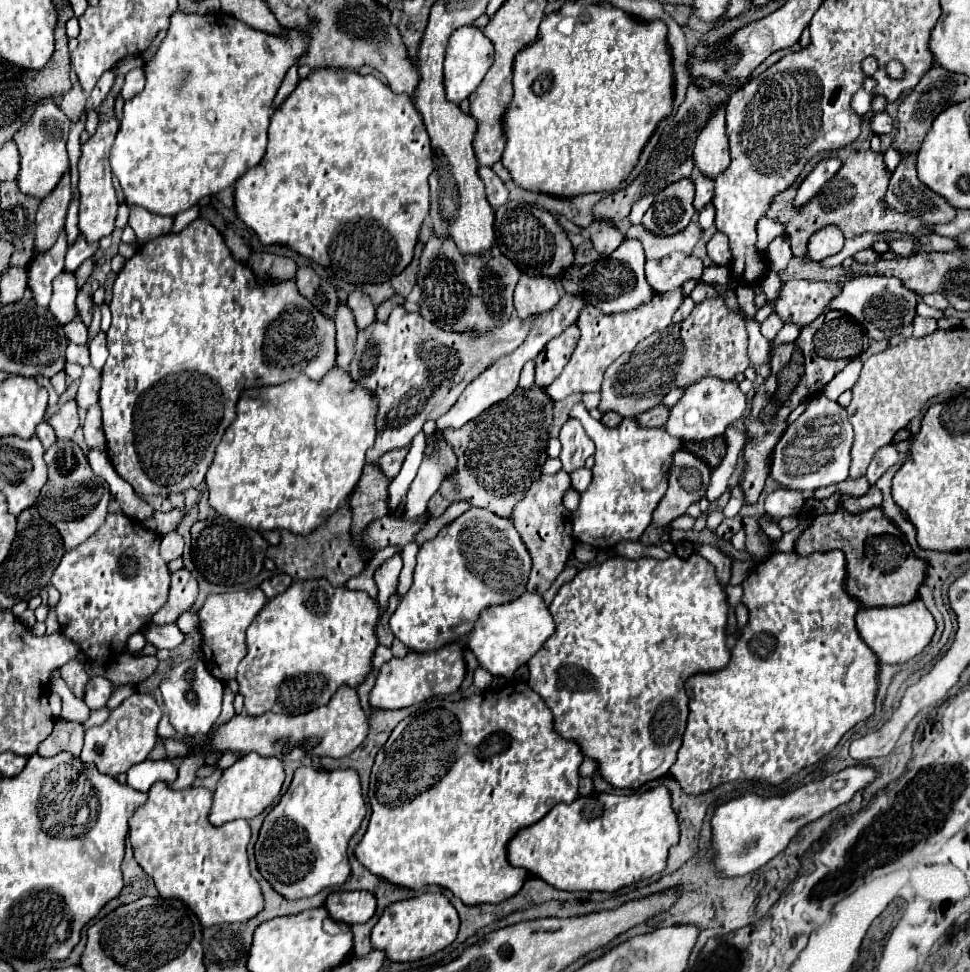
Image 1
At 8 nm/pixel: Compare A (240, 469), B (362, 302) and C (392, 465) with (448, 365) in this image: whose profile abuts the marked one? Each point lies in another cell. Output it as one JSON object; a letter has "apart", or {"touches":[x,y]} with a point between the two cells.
{"A":{"touches":[375,412]},"B":{"touches":[367,327]},"C":{"touches":[392,450]}}

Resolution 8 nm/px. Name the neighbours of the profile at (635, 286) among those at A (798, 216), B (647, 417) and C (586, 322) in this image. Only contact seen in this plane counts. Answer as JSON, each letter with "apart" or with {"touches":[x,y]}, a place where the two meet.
{"A":"apart","B":"apart","C":{"touches":[620,311]}}

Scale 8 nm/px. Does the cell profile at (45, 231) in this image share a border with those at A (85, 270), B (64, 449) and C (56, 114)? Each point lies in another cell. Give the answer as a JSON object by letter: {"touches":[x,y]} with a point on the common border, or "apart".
{"A":"apart","B":"apart","C":{"touches":[54,187]}}

